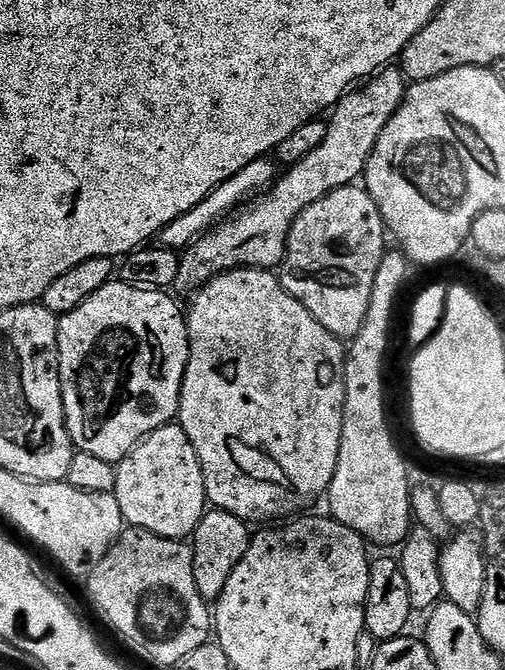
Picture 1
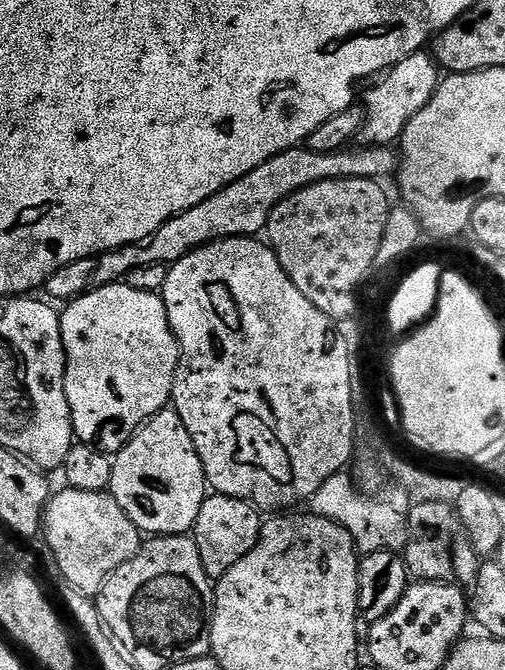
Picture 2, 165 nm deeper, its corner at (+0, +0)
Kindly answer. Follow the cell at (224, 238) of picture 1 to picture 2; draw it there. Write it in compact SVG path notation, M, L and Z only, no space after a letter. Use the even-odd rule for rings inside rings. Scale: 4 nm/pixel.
M428 50L410 54L410 58L402 58L402 62L392 65L383 79L376 82L381 84L373 83L373 88L364 96L362 108L366 115L362 129L363 143L368 146L395 145L406 130L410 118L414 118L414 114L418 114L418 110L422 110L422 106L434 98L441 79L442 69Z

